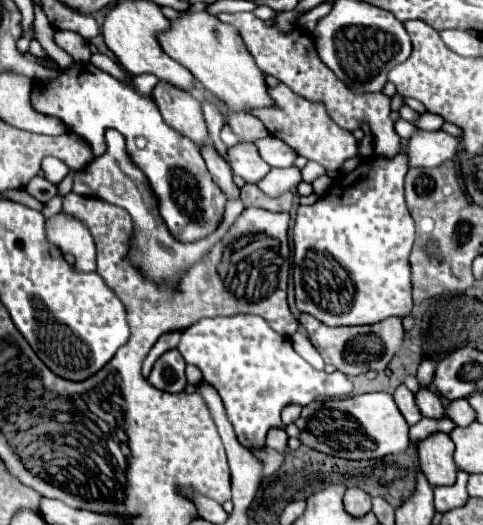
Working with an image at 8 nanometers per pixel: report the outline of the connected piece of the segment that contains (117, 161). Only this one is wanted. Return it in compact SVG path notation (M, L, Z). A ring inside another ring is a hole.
M106 129L106 133L112 133L112 137L106 135L106 143L108 143L106 153L96 157L92 163L88 163L84 169L80 169L74 175L72 191L78 195L104 199L112 205L126 209L134 223L134 233L130 239L130 255L128 255L130 263L134 267L138 267L138 271L146 279L158 283L160 287L174 287L174 283L178 283L178 279L184 275L184 271L188 271L188 267L196 265L198 261L202 261L206 257L206 253L210 253L210 249L228 233L228 229L234 225L238 215L244 211L244 205L240 203L240 199L228 201L226 211L224 211L224 221L220 223L218 231L214 231L206 239L200 239L198 243L190 243L190 245L178 243L166 229L166 223L158 209L158 199L156 199L146 175L130 159L126 145L124 145L124 135L118 133L116 129ZM116 185L120 185L120 191L116 189Z

